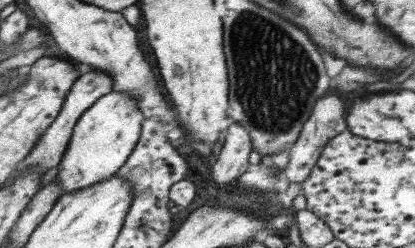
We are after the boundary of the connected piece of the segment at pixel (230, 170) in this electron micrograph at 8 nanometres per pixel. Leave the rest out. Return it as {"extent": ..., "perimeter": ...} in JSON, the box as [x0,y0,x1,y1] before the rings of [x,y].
{"extent":[211,122,252,187],"perimeter":[[[238,122],[230,123],[217,162],[211,167],[211,180],[216,187],[230,186],[250,166],[248,153],[252,150],[250,136]]]}

